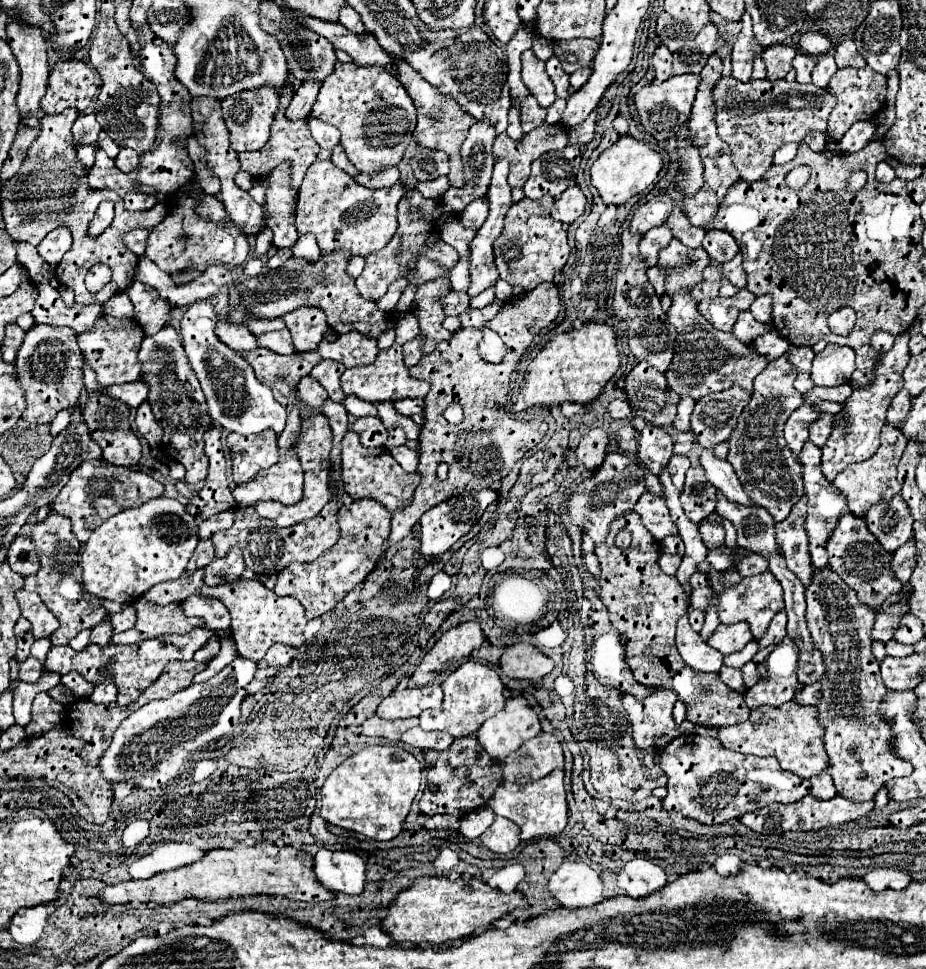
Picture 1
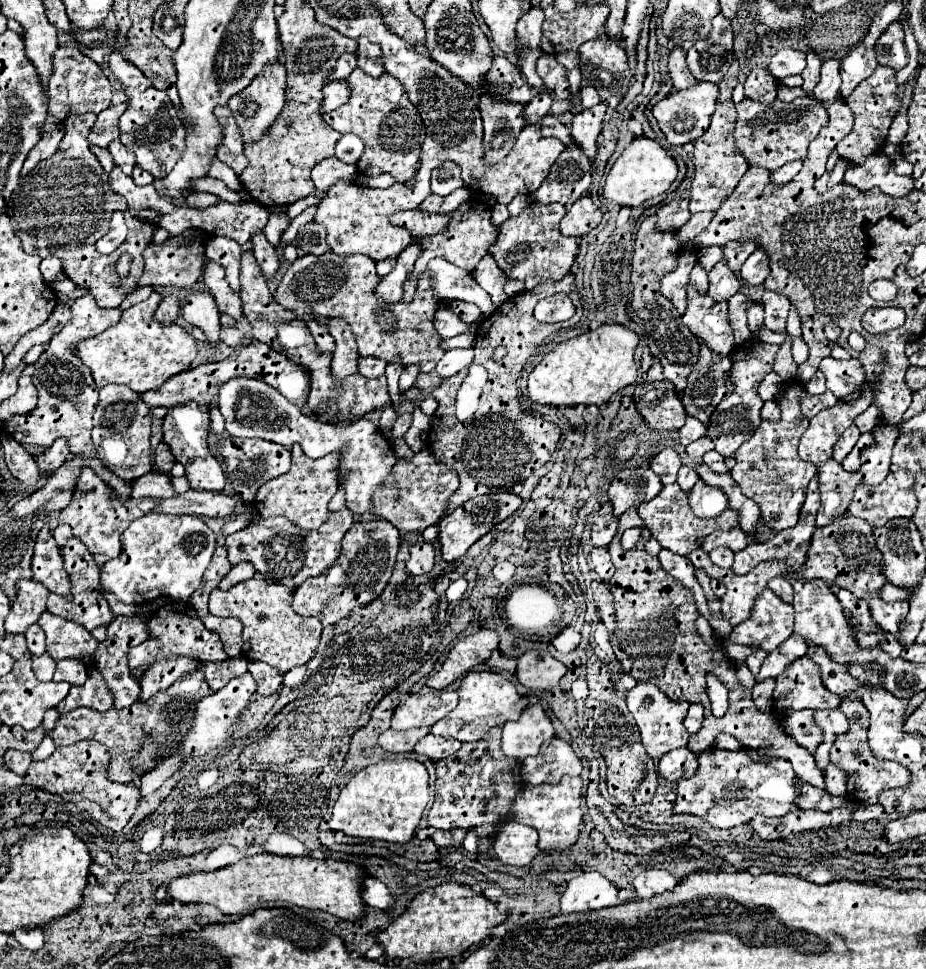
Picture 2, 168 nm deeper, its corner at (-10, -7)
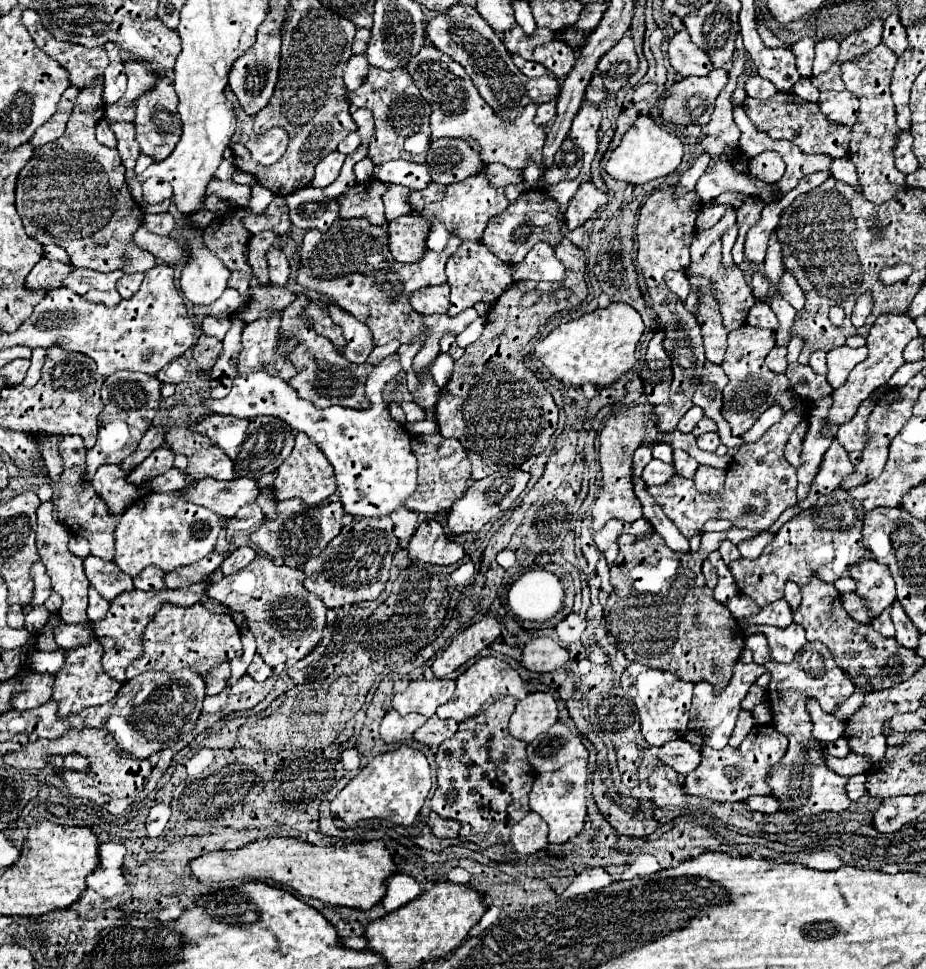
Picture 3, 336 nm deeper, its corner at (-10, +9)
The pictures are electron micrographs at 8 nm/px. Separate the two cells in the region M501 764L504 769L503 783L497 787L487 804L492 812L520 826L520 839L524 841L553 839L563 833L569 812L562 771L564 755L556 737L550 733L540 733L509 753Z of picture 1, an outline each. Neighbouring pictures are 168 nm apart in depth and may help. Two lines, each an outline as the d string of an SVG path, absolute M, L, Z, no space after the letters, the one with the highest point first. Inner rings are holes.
M540 733L509 753L501 764L504 769L503 781L517 784L538 781L554 769L564 767L562 745L554 735Z
M554 769L538 781L527 784L509 783L503 781L493 793L487 806L491 807L496 816L509 819L521 827L520 839L524 841L535 841L539 838L555 838L563 833L566 828L569 812L566 801L564 784L564 771Z

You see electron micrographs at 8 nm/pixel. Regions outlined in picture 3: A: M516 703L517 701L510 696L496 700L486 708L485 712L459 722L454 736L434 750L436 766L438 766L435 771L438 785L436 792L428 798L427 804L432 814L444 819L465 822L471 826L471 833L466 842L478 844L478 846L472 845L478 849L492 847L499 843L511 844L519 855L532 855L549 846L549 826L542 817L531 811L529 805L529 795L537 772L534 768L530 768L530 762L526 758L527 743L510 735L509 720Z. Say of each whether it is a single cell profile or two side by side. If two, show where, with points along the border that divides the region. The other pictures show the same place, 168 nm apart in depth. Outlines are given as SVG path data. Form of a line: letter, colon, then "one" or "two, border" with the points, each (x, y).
A: two, border (531, 811), (510, 829), (510, 843)

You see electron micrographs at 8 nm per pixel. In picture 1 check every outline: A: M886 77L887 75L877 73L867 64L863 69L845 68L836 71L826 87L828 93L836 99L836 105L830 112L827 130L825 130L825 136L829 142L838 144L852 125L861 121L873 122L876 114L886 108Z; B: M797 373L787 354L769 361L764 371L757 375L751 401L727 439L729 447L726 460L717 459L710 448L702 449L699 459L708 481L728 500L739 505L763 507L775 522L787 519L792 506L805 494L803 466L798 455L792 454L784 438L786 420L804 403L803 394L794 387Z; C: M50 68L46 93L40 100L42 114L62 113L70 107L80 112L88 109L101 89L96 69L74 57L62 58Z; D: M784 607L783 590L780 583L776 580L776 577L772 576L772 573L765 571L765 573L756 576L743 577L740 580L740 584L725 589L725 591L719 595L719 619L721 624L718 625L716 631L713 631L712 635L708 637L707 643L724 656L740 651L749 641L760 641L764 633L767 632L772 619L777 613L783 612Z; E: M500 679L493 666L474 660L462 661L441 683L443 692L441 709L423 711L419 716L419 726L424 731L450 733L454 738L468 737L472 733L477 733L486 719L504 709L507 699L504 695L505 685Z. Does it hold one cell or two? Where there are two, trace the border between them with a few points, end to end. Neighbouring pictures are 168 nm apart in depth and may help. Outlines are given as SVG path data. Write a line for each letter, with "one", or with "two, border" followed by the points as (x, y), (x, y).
A: one
B: two, border (727, 459), (727, 462), (734, 469), (741, 487), (753, 503)
C: one
D: two, border (721, 624), (744, 621), (748, 625), (753, 639)
E: one

